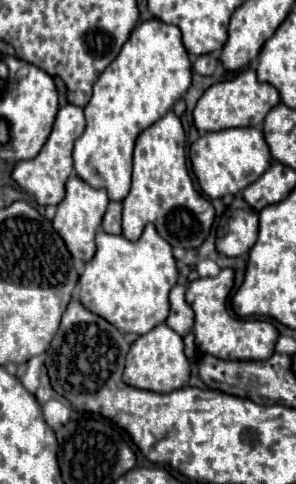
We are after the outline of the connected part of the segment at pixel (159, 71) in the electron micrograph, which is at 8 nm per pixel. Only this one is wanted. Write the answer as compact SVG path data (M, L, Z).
M142 20L130 32L120 54L100 74L90 102L84 106L86 130L74 142L74 170L92 188L104 188L110 200L122 200L130 190L132 150L138 134L162 118L190 88L192 64L182 44L180 28L162 20Z

